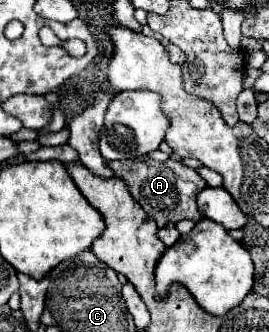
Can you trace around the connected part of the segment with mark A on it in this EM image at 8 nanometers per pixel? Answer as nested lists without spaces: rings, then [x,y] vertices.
[[[149,156],[145,158],[129,158],[129,160],[115,160],[107,162],[109,168],[119,176],[123,182],[127,182],[129,194],[141,204],[141,208],[157,222],[159,228],[165,228],[169,222],[179,222],[179,220],[193,220],[199,222],[203,216],[197,210],[197,192],[201,192],[207,184],[205,180],[189,166],[177,160],[167,160],[163,164],[151,160]]]

